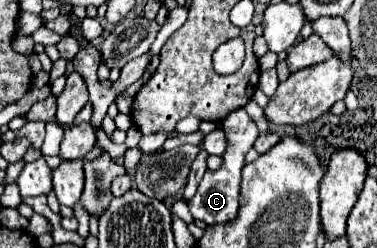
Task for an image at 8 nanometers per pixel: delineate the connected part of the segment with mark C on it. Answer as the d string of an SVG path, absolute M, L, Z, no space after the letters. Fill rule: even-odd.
M244 108L232 112L230 116L226 116L226 120L222 122L222 130L226 134L226 150L222 154L222 166L214 172L204 172L204 178L196 190L196 196L190 200L188 208L190 214L194 216L194 220L202 220L208 226L214 224L224 224L230 222L238 216L238 198L240 198L240 176L242 176L242 168L244 168L244 158L248 154L248 150L254 146L254 140L258 138L258 128L252 122L252 118L246 114Z

